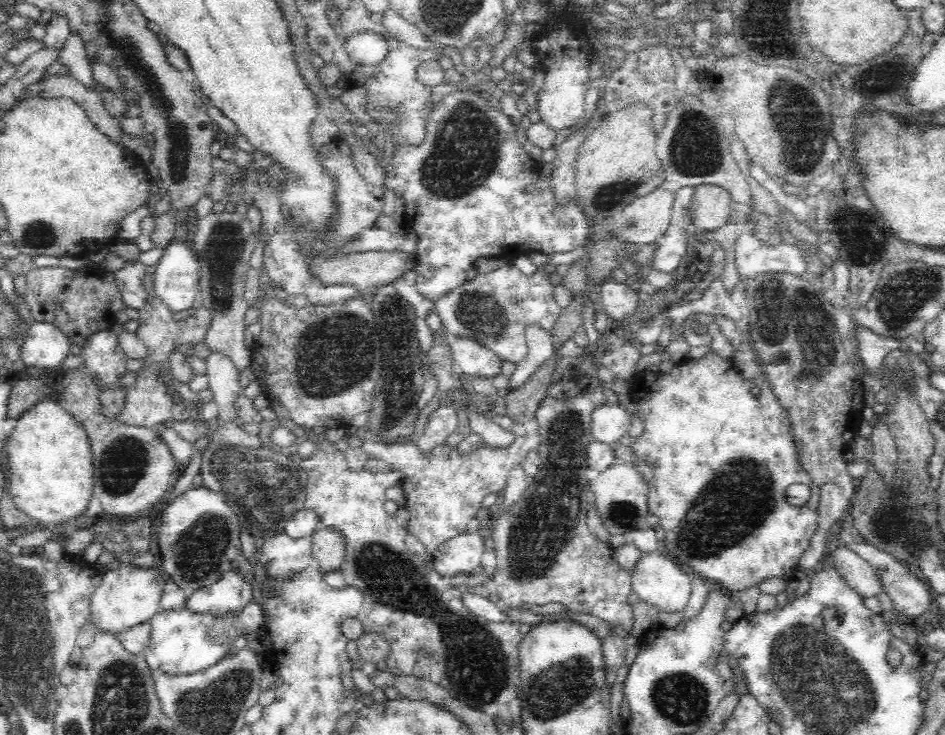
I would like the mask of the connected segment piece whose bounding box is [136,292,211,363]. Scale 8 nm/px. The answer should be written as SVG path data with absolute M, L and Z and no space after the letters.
M152 292L145 305L139 308L139 326L136 333L146 347L150 347L150 356L148 356L147 362L163 363L166 358L170 358L174 349L183 351L191 348L192 345L204 342L211 321L211 314L208 309L198 306L190 316L180 321L174 320L172 315L173 312L163 303L163 300Z

